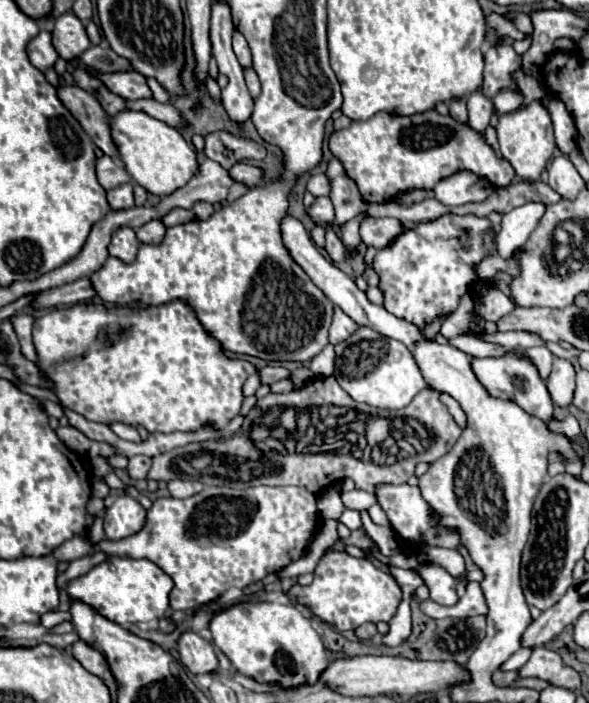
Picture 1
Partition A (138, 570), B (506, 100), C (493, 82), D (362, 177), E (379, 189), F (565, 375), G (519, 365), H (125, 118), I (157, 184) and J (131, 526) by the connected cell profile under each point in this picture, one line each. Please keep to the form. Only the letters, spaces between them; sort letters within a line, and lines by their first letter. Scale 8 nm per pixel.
A
B
C
D E
F
G
H I
J

